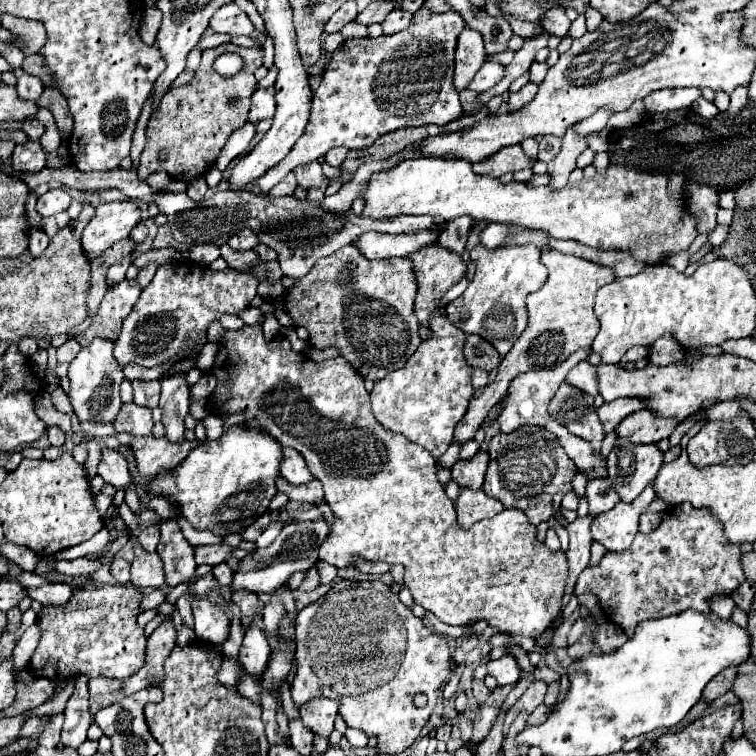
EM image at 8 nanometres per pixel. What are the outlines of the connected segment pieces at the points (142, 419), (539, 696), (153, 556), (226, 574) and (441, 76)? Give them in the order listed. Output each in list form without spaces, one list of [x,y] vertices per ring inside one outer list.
[[[127,403],[121,407],[113,425],[117,431],[127,431],[135,437],[147,437],[151,435],[151,429],[153,429],[151,409],[135,405],[135,403]]]
[[[533,681],[533,683],[529,685],[529,689],[523,693],[523,697],[507,711],[507,717],[505,717],[505,733],[509,731],[509,725],[511,725],[511,721],[517,717],[517,713],[523,711],[523,709],[531,713],[537,705],[543,703],[545,693],[547,693],[547,683],[545,683],[545,681]]]
[[[135,545],[135,559],[131,563],[131,583],[137,589],[159,589],[165,583],[163,563],[157,553],[147,553]]]
[[[221,563],[221,565],[215,565],[213,567],[213,575],[215,575],[215,579],[219,581],[219,585],[229,585],[231,583],[231,575],[233,575],[233,571],[231,571],[231,567],[227,565],[227,563]]]
[[[421,7],[413,13],[413,21],[405,31],[381,35],[377,39],[347,39],[333,53],[331,65],[321,77],[321,85],[313,93],[311,119],[305,133],[293,145],[283,161],[263,173],[253,183],[255,189],[269,193],[297,165],[317,161],[329,149],[343,145],[349,149],[371,147],[377,137],[401,127],[439,125],[463,115],[459,95],[453,89],[453,55],[465,21],[459,13],[431,13]]]

